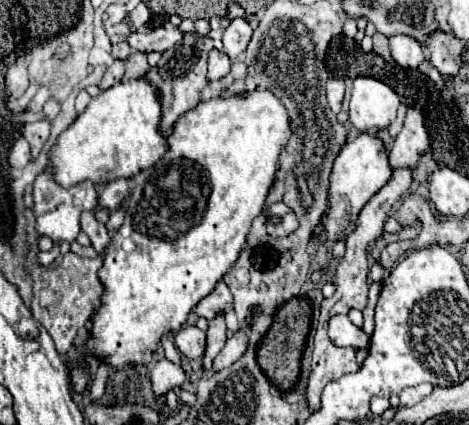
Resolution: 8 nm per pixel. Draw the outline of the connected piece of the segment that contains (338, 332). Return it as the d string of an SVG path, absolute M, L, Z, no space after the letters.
M334 316L330 318L330 326L328 326L328 336L330 340L334 342L334 346L340 346L340 348L368 348L368 334L354 326L350 322L348 316Z

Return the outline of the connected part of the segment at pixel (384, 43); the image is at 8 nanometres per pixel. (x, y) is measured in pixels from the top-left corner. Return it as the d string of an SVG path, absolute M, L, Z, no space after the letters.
M374 32L374 52L378 54L378 56L382 56L384 60L392 60L392 56L390 56L390 48L388 48L388 38L384 36L384 34L378 34L378 32Z

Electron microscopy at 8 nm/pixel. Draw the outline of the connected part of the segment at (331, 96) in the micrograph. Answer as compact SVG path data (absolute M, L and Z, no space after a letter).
M328 80L328 84L326 84L326 98L328 98L328 106L332 108L332 112L340 112L340 104L342 104L342 100L344 100L344 88L346 88L346 84L344 84L344 80Z

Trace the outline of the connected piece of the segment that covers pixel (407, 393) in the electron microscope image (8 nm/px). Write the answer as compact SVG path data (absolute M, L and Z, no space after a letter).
M426 382L424 384L418 384L414 388L406 388L406 390L400 392L400 404L402 406L414 406L422 398L426 398L426 394L428 394L428 384Z

